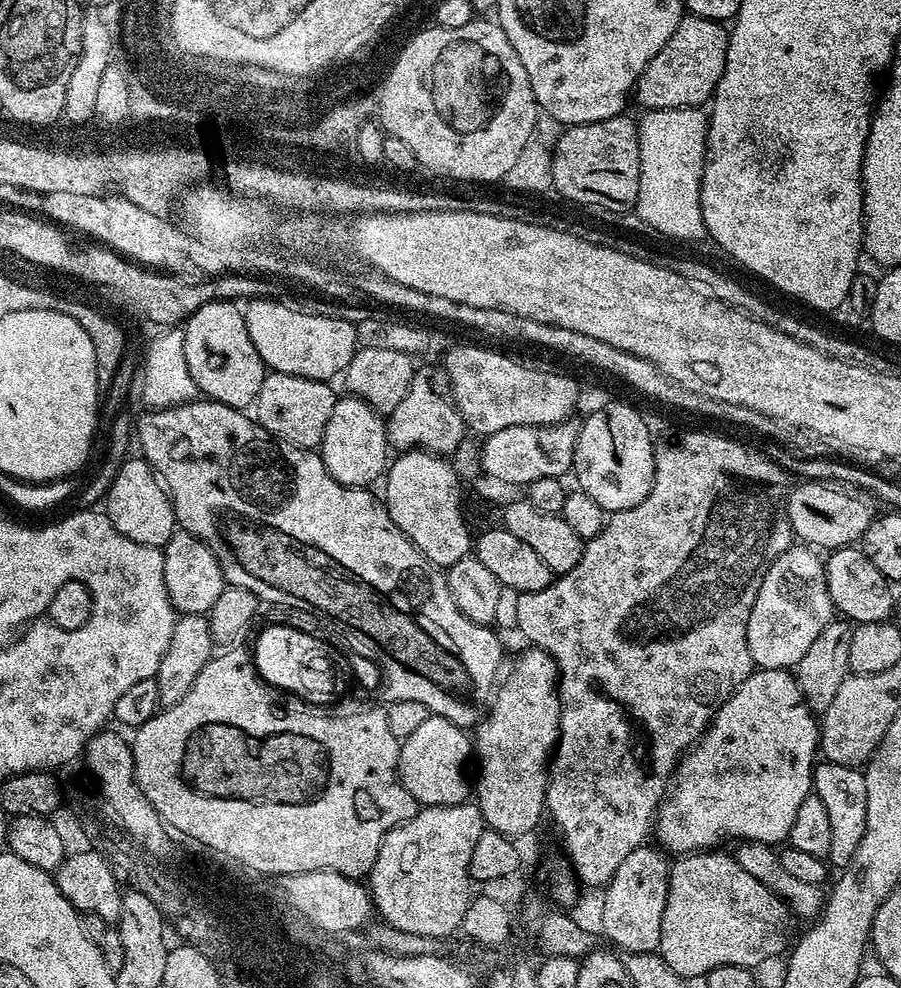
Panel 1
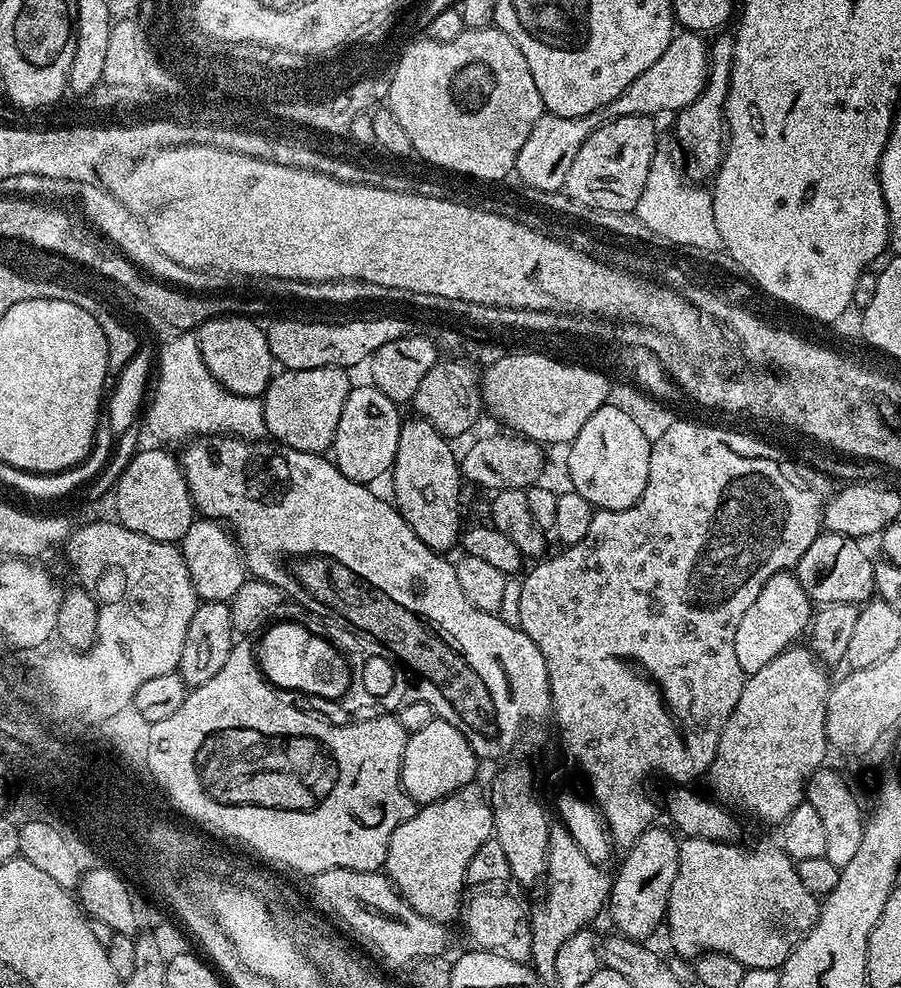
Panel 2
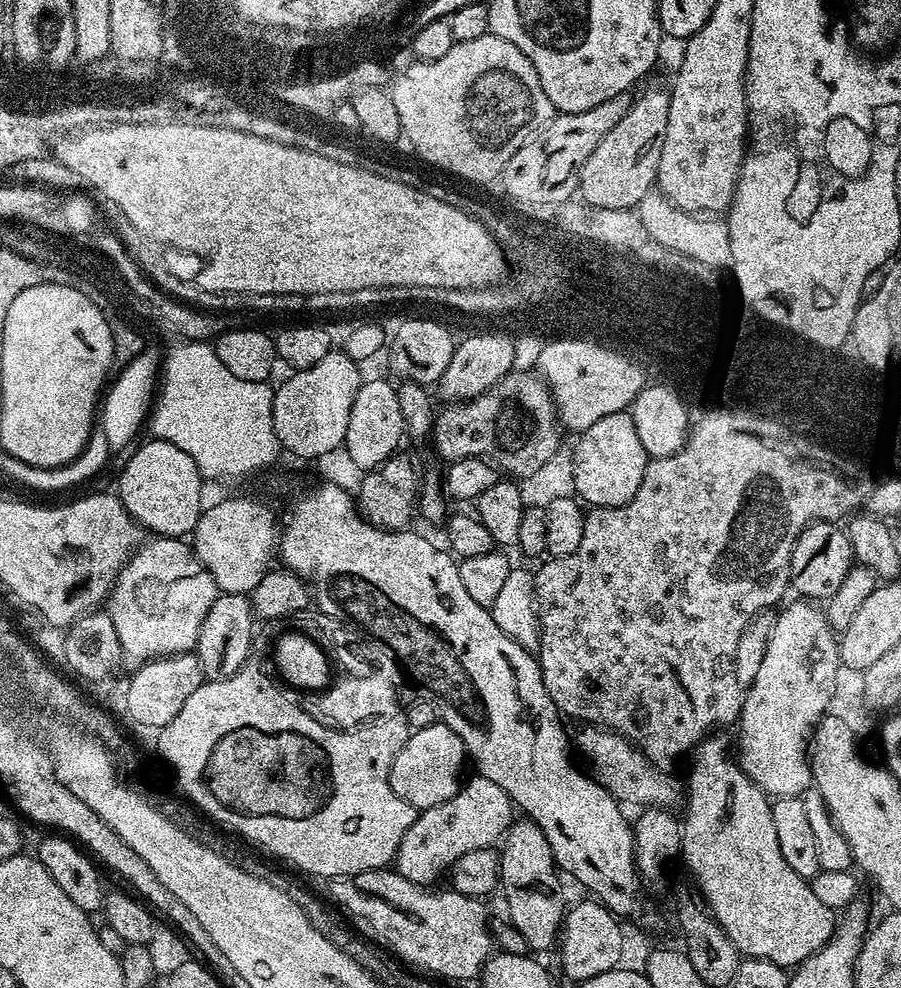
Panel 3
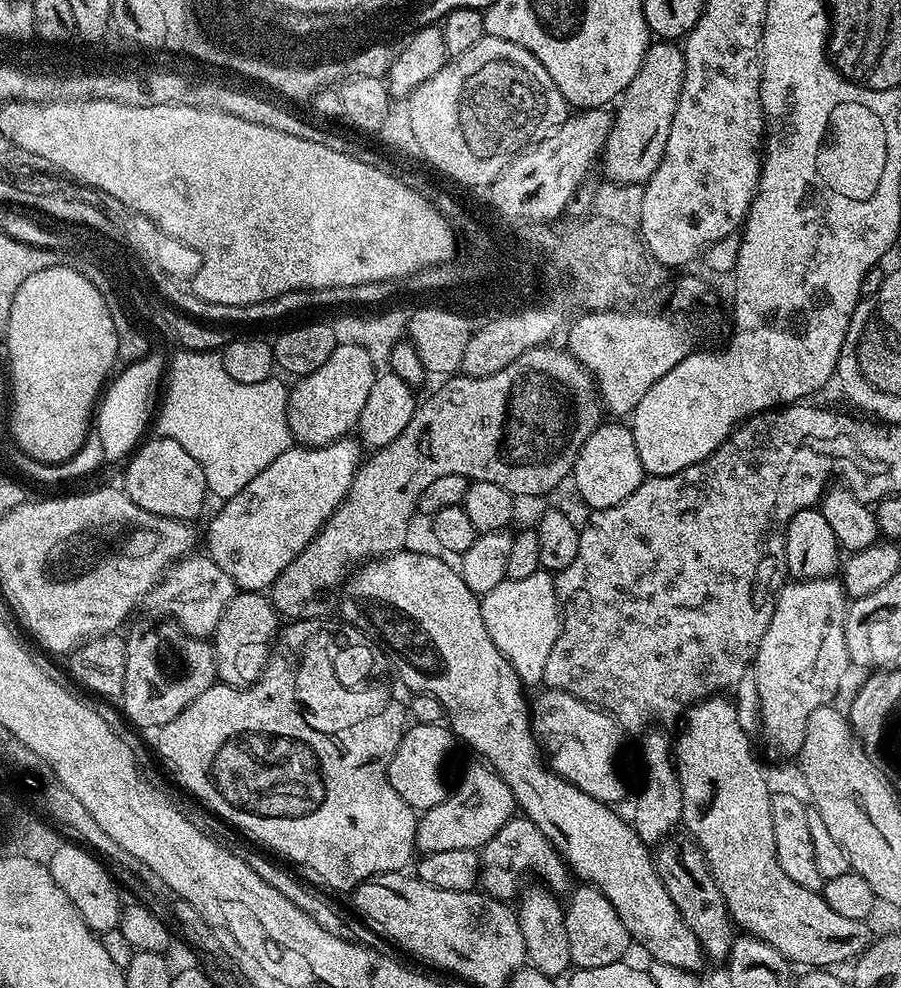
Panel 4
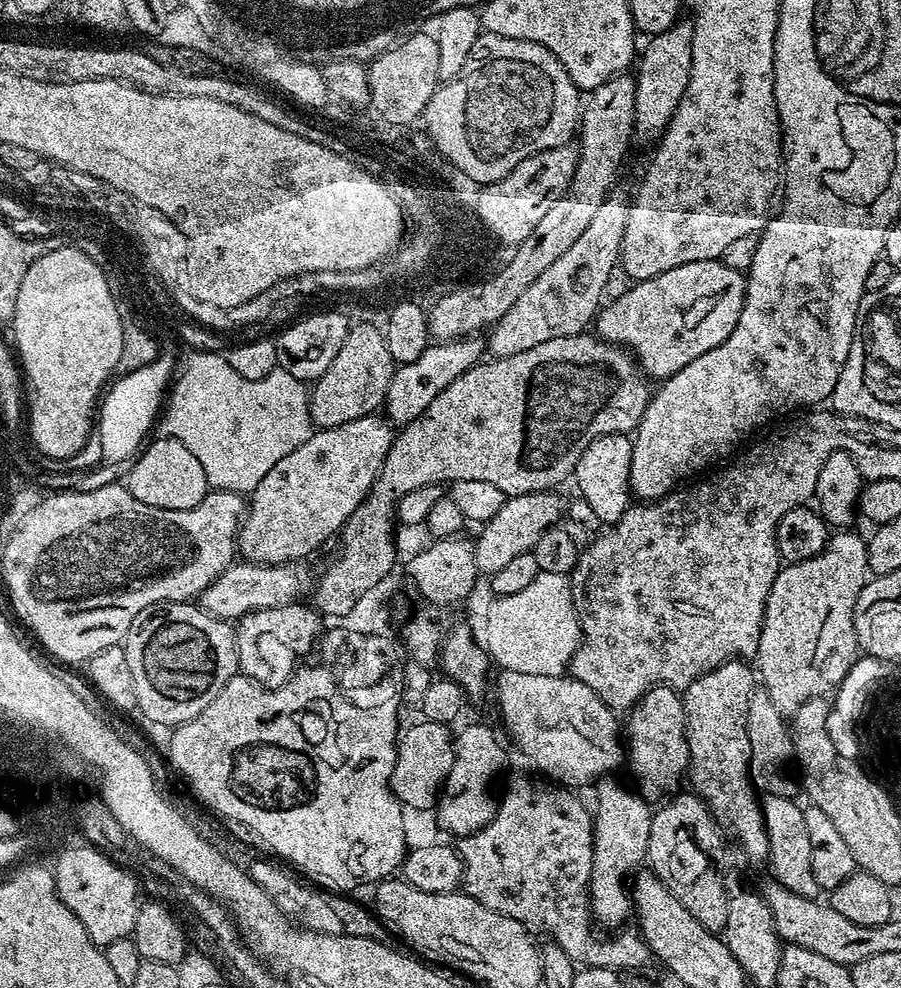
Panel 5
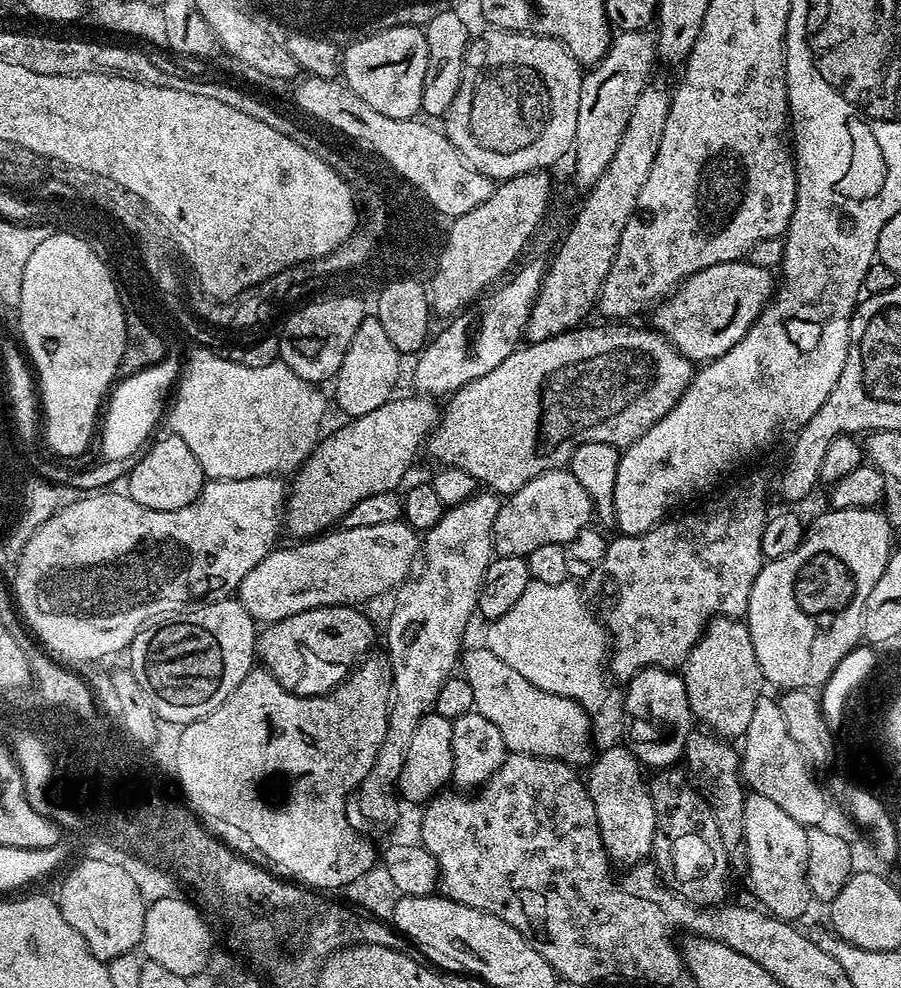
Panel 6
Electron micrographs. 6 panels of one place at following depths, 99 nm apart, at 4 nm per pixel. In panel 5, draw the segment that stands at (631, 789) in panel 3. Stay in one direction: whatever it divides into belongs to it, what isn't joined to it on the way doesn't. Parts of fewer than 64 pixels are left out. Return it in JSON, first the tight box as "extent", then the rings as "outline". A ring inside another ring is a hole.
{"extent":[494,669,622,790],"outline":[[[503,669],[499,673],[501,676],[494,680],[494,688],[496,684],[496,704],[500,707],[500,720],[504,723],[504,728],[508,731],[510,739],[516,743],[516,748],[541,772],[541,777],[547,778],[549,781],[555,782],[557,785],[563,786],[569,790],[581,790],[589,784],[595,785],[601,778],[607,777],[608,772],[616,764],[616,759],[622,756],[622,724],[616,721],[617,713],[613,709],[607,708],[602,702],[602,698],[598,698],[598,694],[594,690],[590,690],[590,686],[586,686],[586,682],[578,682],[572,679],[571,675],[551,676],[550,674],[518,674],[518,670]]]}

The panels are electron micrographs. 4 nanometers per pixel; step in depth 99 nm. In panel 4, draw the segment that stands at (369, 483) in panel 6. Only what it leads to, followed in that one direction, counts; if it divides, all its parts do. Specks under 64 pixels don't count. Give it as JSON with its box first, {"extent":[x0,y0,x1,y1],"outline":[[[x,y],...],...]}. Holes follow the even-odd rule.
{"extent":[206,439,362,592],"outline":[[[355,439],[335,440],[321,448],[293,446],[287,448],[258,478],[250,478],[238,494],[223,501],[220,509],[208,524],[208,548],[206,554],[236,583],[237,589],[246,592],[264,592],[271,589],[273,582],[306,550],[306,546],[318,535],[324,523],[332,517],[334,510],[346,498],[357,468],[362,463],[361,445]]]}

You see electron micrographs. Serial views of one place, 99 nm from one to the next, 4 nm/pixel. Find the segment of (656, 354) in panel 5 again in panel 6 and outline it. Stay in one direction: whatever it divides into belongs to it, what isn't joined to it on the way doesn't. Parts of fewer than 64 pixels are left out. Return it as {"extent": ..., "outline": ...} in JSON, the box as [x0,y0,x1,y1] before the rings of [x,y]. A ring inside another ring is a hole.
{"extent":[651,259,773,362],"outline":[[[747,259],[722,262],[718,266],[706,266],[706,270],[698,270],[693,276],[687,276],[684,283],[671,296],[664,297],[651,309],[651,327],[665,340],[669,340],[686,359],[693,362],[717,360],[719,356],[726,354],[726,350],[730,350],[730,346],[742,342],[746,330],[750,330],[758,314],[768,305],[773,291],[773,273],[762,266],[749,264]]]}

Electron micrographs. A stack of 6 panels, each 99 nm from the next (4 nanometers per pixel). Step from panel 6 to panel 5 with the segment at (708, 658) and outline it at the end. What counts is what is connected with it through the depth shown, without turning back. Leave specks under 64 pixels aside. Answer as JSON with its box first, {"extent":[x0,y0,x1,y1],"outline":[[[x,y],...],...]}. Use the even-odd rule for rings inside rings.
{"extent":[683,658,768,865],"outline":[[[740,658],[727,660],[683,689],[689,763],[686,780],[692,783],[691,791],[704,801],[717,825],[729,837],[737,836],[744,843],[745,858],[763,865],[768,859],[768,835],[761,797],[756,797],[748,777],[752,751],[746,730],[746,710],[758,680],[753,669],[751,672],[744,664]]]}

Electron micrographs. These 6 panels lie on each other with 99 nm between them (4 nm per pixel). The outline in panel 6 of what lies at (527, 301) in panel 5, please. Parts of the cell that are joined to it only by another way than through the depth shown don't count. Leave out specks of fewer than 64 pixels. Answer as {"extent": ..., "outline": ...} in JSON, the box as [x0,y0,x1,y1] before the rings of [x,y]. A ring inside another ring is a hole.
{"extent":[526,82,669,342],"outline":[[[649,82],[642,94],[638,94],[638,102],[634,102],[634,110],[630,110],[630,122],[626,122],[626,134],[622,134],[622,142],[618,142],[614,159],[606,170],[602,170],[602,178],[587,189],[585,196],[588,197],[581,202],[552,264],[550,260],[547,265],[528,318],[526,336],[529,341],[542,342],[551,336],[577,329],[587,321],[584,319],[588,311],[597,307],[606,274],[610,272],[618,242],[622,238],[622,230],[636,211],[638,194],[642,194],[650,166],[654,166],[654,158],[658,158],[662,130],[666,130],[669,99],[669,89],[656,82]]]}

